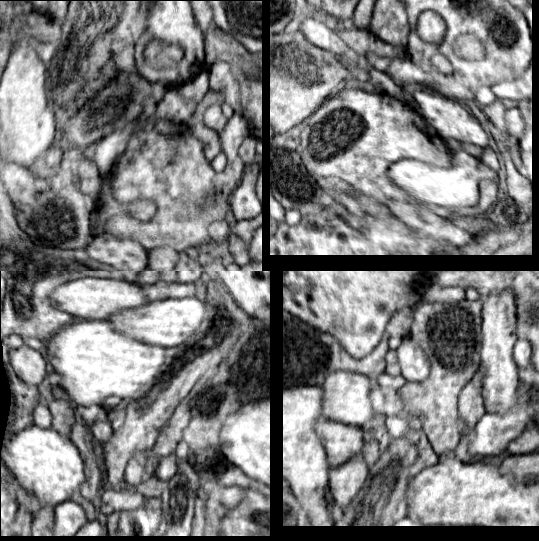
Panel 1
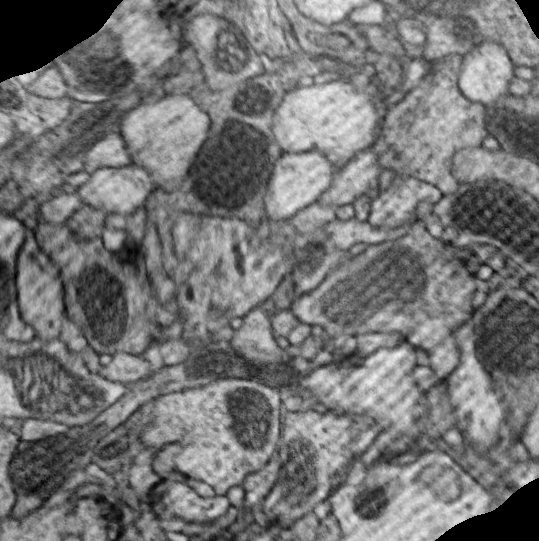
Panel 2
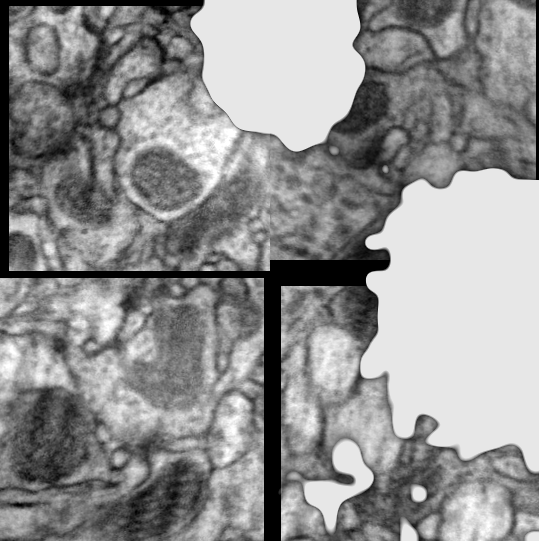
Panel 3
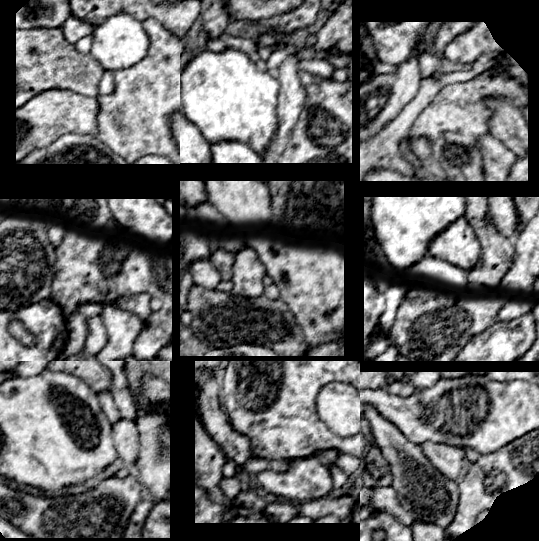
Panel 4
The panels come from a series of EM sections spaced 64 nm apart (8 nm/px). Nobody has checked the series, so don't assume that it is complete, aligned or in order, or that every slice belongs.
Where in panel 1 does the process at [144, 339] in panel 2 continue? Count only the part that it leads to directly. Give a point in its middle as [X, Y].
[448, 333]

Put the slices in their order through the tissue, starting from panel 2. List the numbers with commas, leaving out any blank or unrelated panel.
2, 3, 4, 1

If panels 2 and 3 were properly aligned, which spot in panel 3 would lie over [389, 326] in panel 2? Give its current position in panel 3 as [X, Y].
[136, 343]

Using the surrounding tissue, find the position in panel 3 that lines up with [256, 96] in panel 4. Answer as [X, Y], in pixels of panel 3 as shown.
[387, 427]

